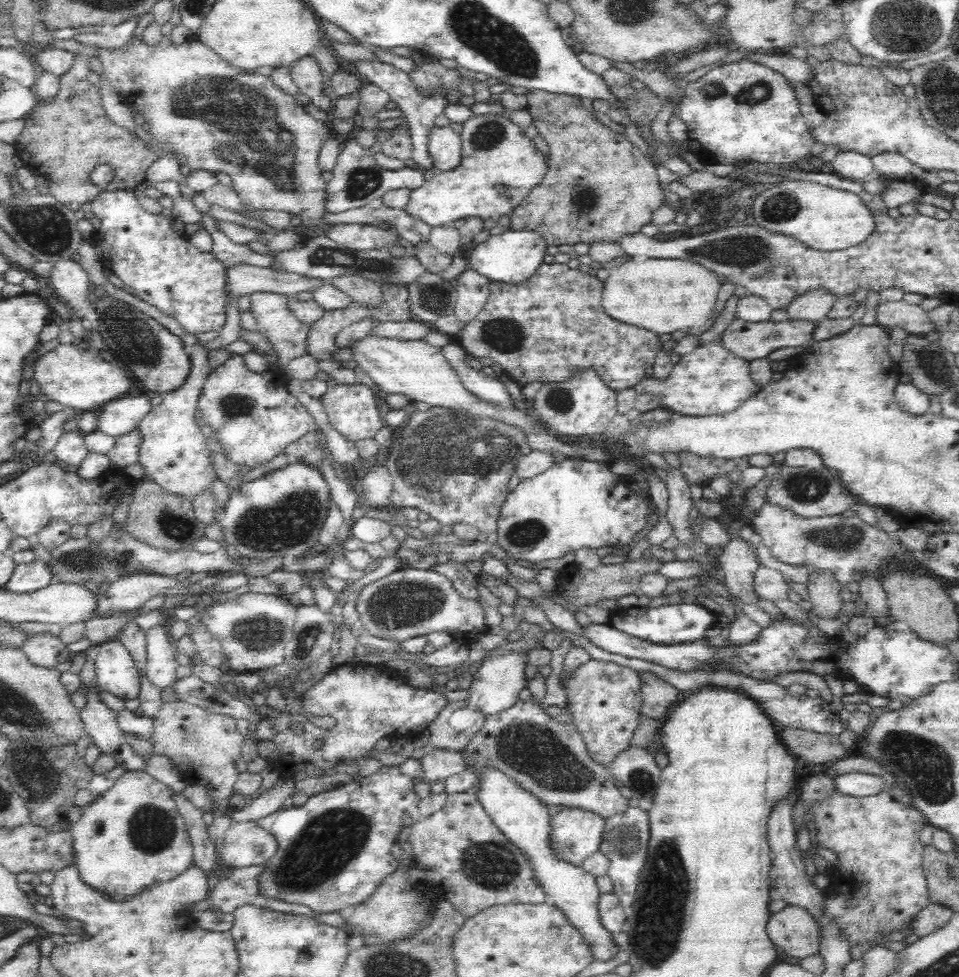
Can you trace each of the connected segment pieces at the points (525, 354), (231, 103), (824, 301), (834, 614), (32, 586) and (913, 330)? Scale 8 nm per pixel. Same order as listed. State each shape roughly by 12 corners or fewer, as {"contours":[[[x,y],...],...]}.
{"contours":[[[543,263],[491,281],[458,334],[505,378],[594,369],[620,392],[663,349],[603,309],[604,282]],[[202,41],[98,58],[188,169],[323,221],[334,133]],[[816,288],[796,296],[789,320],[818,324],[828,318],[834,295]],[[816,568],[806,586],[811,613],[836,619],[843,608],[842,584]],[[46,562],[17,564],[5,590],[32,593],[53,583]],[[879,300],[875,324],[920,337],[937,331],[920,305]]]}

